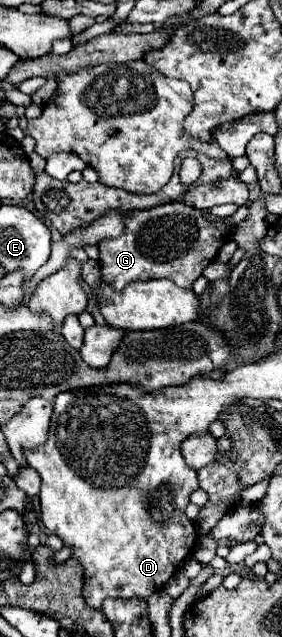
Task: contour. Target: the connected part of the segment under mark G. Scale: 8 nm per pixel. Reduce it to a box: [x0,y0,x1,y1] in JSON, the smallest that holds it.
[99,203,233,289]

